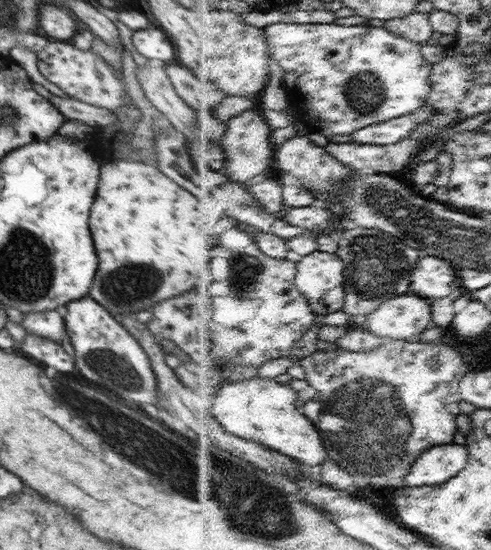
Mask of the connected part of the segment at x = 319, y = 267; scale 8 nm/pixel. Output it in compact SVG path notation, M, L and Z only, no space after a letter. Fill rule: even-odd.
M316 251L298 258L297 285L318 315L342 311L346 305L346 264L339 253Z

